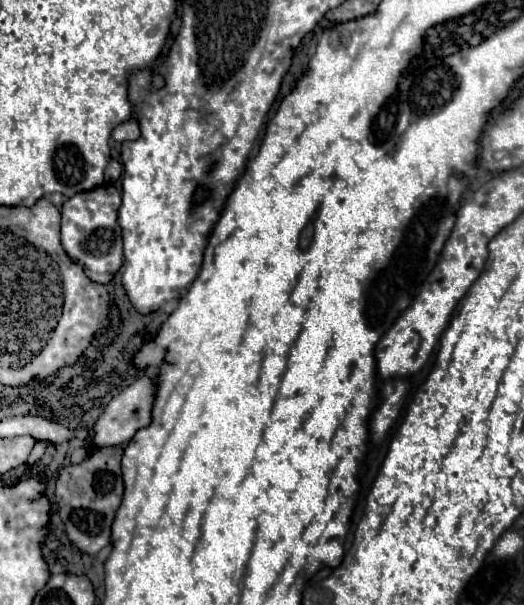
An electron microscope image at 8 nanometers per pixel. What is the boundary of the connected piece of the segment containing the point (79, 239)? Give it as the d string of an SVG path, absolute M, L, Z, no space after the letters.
M105 184L95 190L75 194L61 208L61 244L67 256L83 266L85 274L99 284L109 284L123 264L123 242L117 224L119 204L121 192L115 186Z

